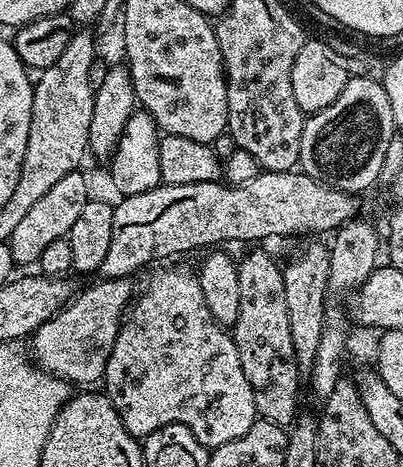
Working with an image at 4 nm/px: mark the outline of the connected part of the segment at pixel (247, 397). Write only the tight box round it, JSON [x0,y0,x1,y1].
[101,266,255,450]

